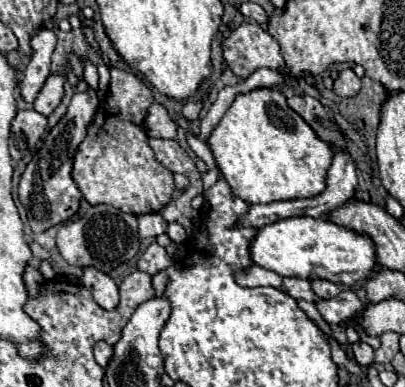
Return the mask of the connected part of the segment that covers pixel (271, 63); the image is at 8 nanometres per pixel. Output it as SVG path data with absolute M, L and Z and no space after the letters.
M243 22L233 28L223 40L223 58L239 78L249 78L257 68L279 68L279 72L287 74L277 40L259 24Z

